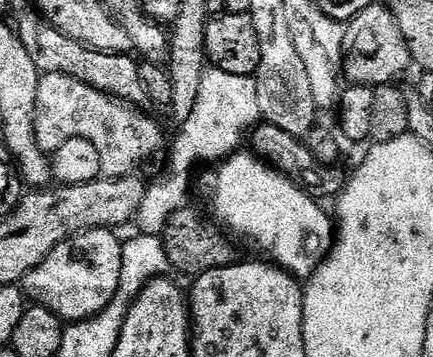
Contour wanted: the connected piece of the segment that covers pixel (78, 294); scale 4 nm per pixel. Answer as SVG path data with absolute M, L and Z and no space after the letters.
M97 227L91 231L81 231L78 235L68 237L23 277L21 288L31 304L48 309L56 313L67 324L81 323L83 319L90 319L98 315L111 303L120 285L120 269L122 268L121 238L117 239L115 232L109 227Z

